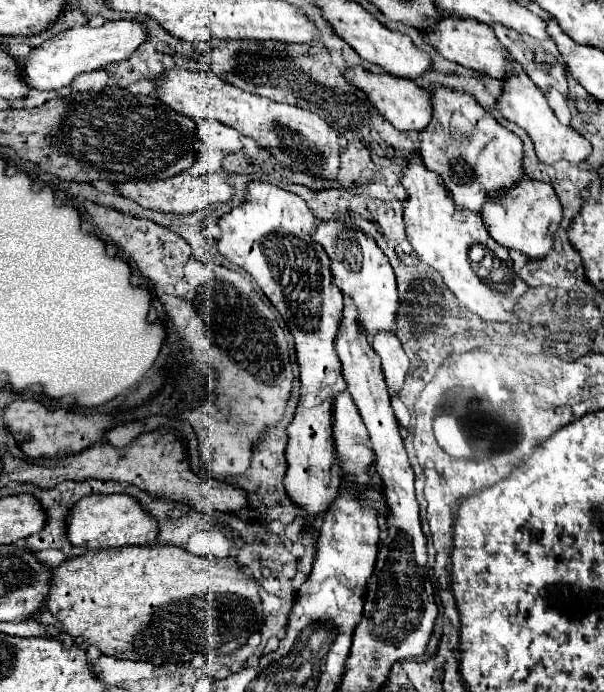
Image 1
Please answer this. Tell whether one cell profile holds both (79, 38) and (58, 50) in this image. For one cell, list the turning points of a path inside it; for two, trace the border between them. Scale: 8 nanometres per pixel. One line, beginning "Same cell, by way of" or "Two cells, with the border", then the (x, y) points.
Same cell, by way of (73, 53)

